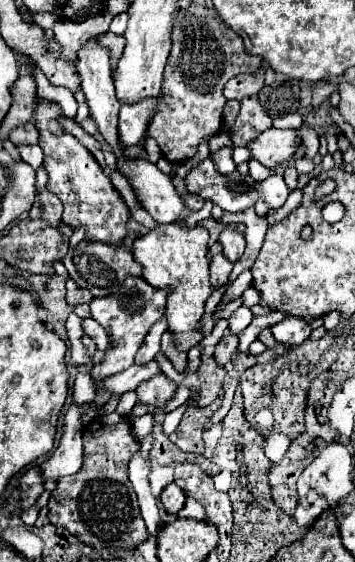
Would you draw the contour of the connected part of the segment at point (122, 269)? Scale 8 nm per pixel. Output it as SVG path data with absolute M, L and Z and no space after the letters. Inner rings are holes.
M81 241L75 249L69 249L69 253L63 259L63 265L69 273L69 277L83 289L89 289L93 297L107 297L117 293L117 287L123 285L123 279L131 275L141 275L141 265L133 259L131 249L121 245L121 249L113 245L105 245L101 241Z

